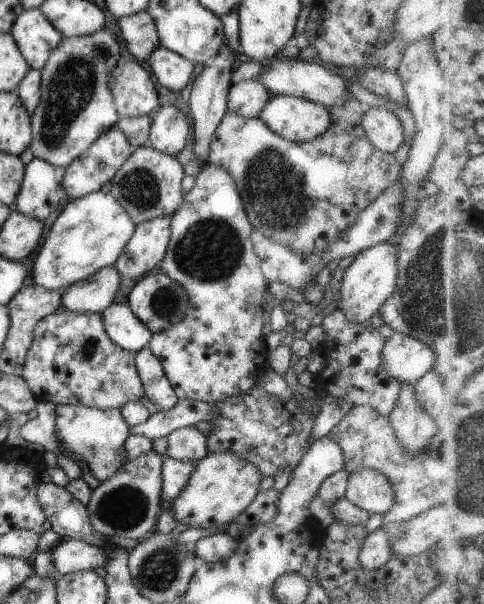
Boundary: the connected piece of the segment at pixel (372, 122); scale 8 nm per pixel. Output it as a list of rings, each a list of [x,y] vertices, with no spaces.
[[[365,107],[362,127],[371,146],[381,152],[395,152],[403,142],[401,122],[383,107]]]

